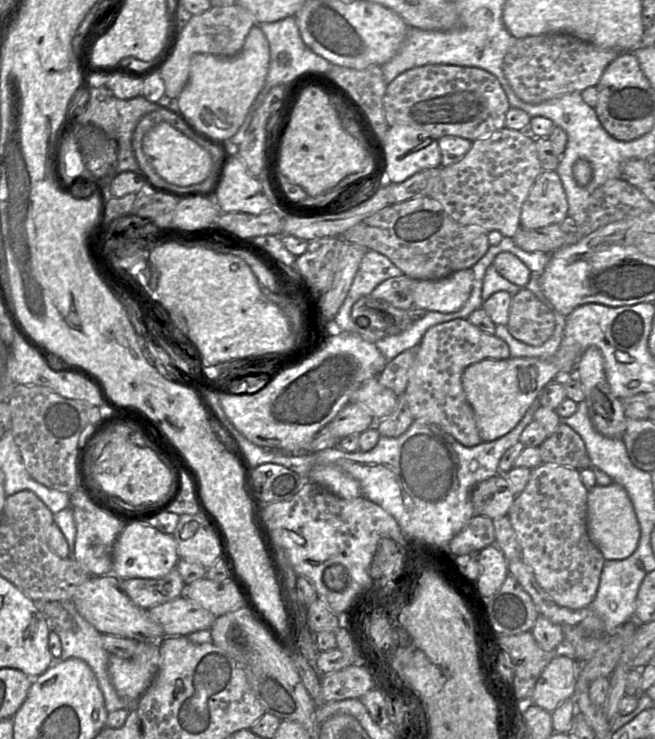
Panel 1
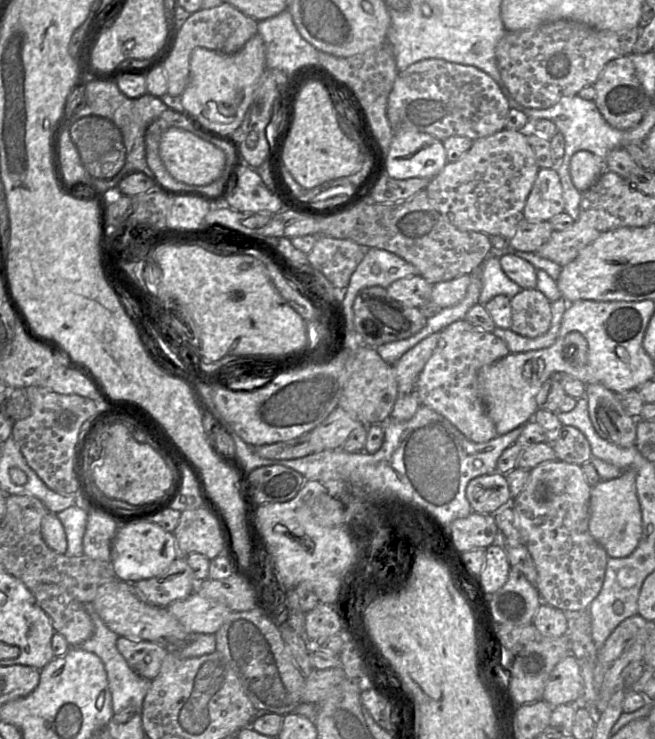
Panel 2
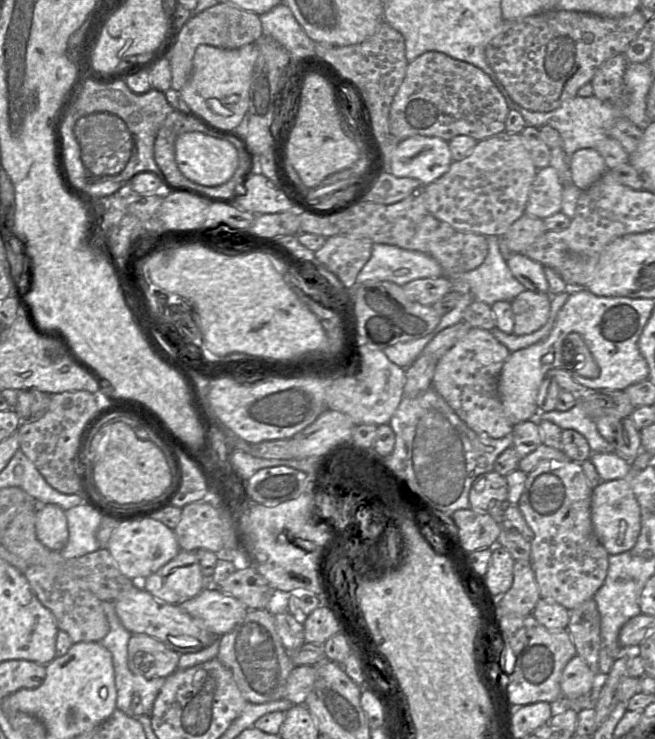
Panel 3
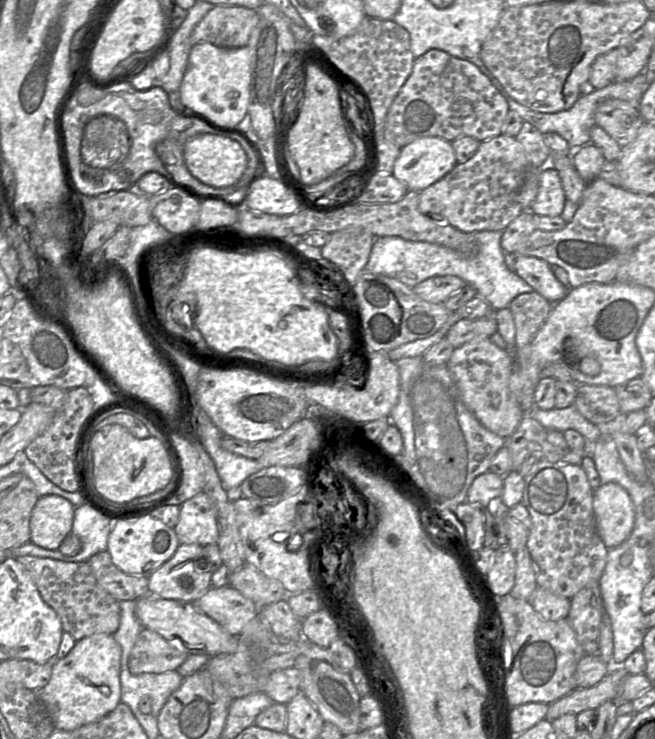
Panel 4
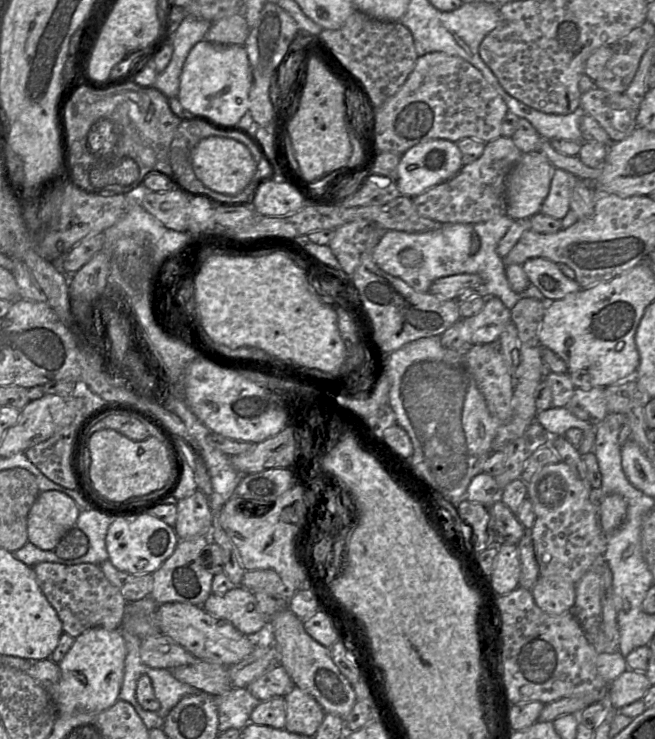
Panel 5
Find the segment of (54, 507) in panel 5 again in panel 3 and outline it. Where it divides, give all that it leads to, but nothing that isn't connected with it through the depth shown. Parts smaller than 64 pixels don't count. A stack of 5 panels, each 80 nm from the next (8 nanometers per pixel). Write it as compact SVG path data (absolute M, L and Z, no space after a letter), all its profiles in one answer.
M39 505L35 527L38 540L49 550L60 552L66 546L69 537L67 518L58 505Z

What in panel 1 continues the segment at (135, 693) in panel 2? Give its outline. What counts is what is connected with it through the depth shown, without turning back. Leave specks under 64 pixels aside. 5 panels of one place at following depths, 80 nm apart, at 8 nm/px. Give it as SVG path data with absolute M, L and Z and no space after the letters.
M72 601L60 602L64 608L66 608L66 610L72 615L75 626L71 630L53 630L59 636L62 646L61 655L58 660L63 661L69 658L79 658L90 666L98 680L100 690L104 697L105 708L108 713L119 709L133 709L135 707L136 701L125 700L124 698L120 697L110 681L108 674L108 660L110 654L103 648L102 634L98 632L93 625L81 617Z

